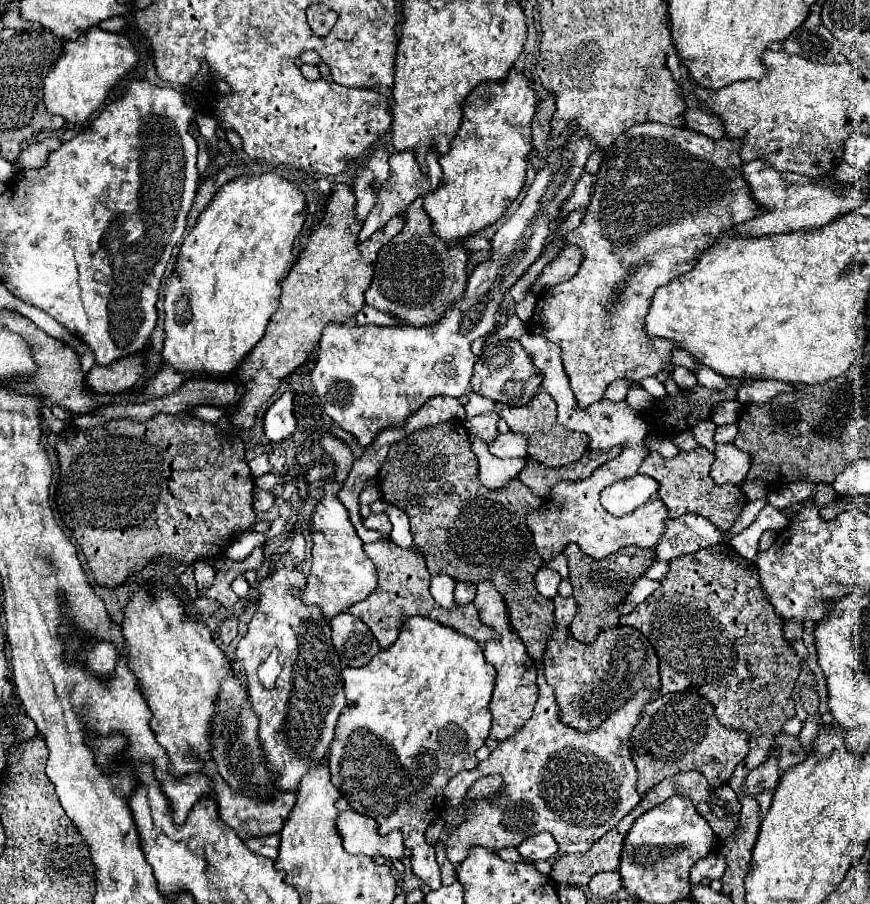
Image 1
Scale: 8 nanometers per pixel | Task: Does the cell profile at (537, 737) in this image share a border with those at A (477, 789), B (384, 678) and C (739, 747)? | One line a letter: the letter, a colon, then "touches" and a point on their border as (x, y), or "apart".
A: touches (478, 780)
B: touches (452, 776)
C: touches (630, 744)

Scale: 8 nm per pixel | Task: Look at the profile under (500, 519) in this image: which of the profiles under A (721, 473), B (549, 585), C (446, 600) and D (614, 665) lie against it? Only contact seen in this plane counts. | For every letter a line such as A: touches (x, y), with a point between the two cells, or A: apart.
A: apart
B: touches (535, 585)
C: touches (444, 574)
D: touches (551, 631)

